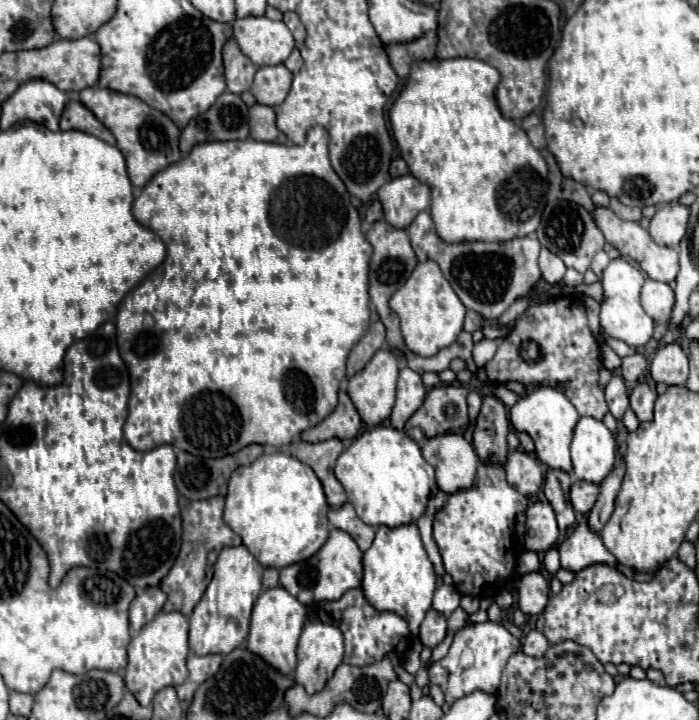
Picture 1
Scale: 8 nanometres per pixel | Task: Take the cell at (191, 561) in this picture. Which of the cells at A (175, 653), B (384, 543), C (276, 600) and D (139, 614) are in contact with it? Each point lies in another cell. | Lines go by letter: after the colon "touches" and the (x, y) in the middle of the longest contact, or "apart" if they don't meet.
A: touches (175, 611)
B: apart
C: apart
D: touches (165, 595)

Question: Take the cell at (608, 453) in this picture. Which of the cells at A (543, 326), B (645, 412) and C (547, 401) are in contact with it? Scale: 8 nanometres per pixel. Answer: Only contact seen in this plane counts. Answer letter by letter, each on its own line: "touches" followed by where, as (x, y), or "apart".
A: touches (591, 417)
B: apart
C: touches (570, 445)

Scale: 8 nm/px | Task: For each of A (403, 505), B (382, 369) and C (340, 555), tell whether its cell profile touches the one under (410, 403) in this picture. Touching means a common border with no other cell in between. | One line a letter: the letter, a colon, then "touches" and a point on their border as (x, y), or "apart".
A: touches (395, 427)
B: touches (395, 394)
C: apart

